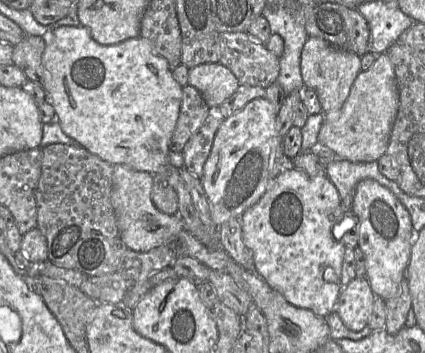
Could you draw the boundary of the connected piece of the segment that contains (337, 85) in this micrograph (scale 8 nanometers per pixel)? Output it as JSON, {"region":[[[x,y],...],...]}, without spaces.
{"region":[[[307,38],[301,52],[301,76],[305,87],[316,92],[322,107],[321,113],[337,113],[342,108],[361,71],[360,59],[356,53],[336,48],[321,38]]]}

